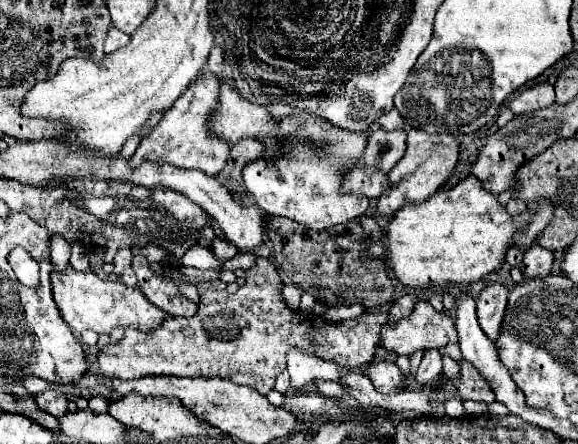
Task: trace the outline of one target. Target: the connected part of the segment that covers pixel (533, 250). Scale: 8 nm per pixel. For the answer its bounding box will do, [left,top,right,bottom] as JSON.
[521,245,553,277]

